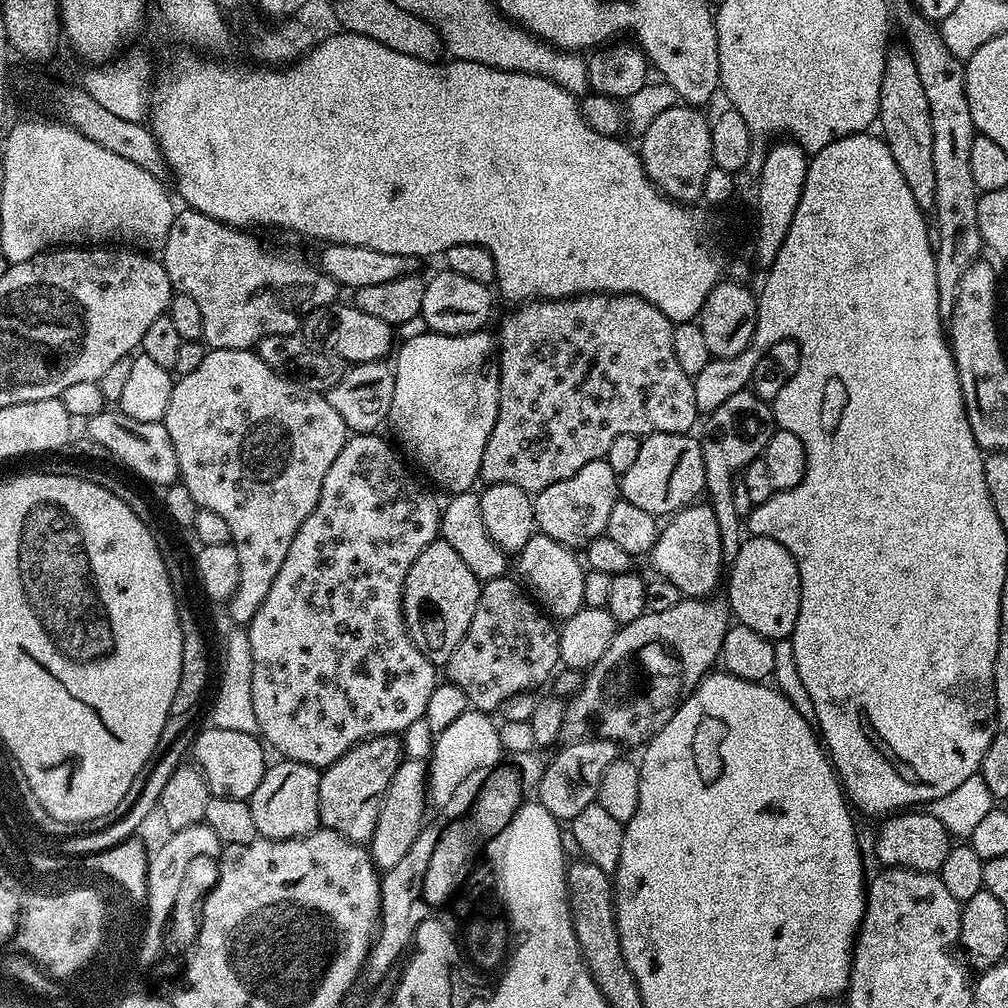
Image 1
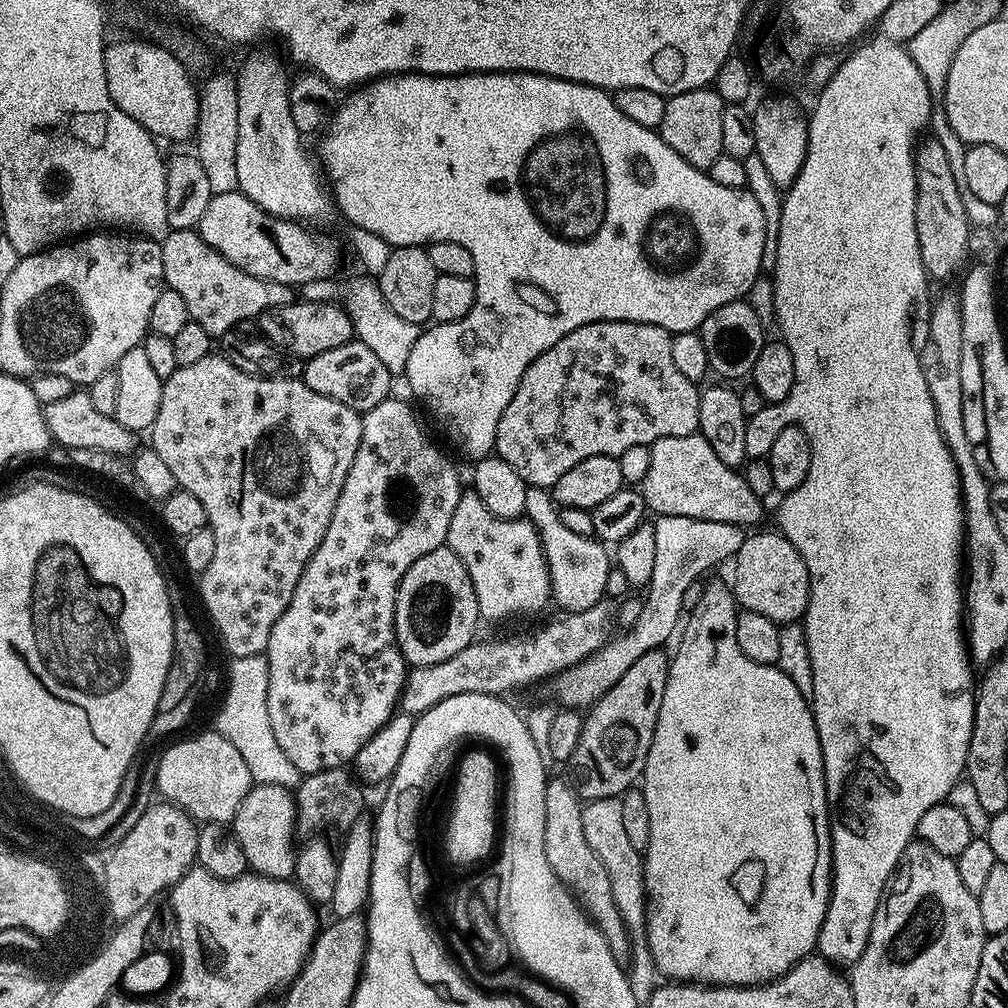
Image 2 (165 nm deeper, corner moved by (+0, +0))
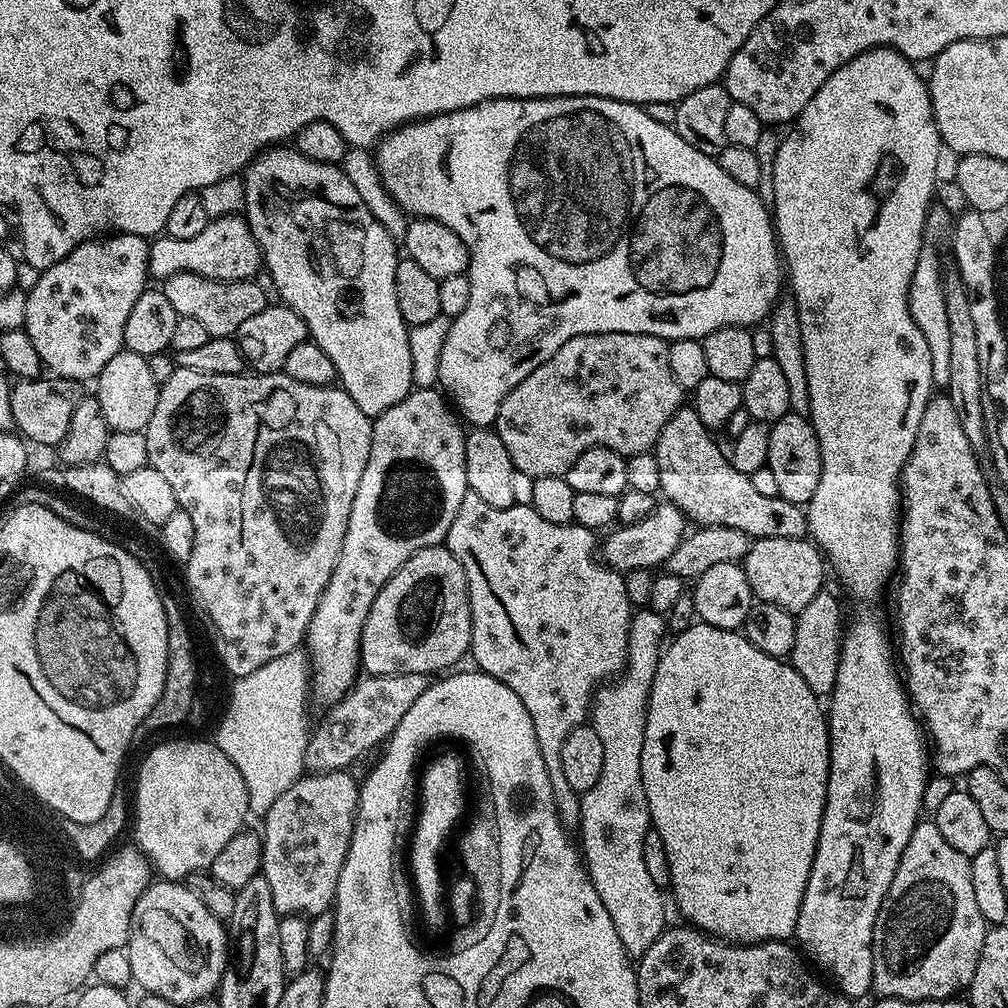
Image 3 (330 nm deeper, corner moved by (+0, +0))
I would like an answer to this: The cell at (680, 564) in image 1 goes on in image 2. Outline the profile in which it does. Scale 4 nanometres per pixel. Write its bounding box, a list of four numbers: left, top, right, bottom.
[642,580,832,988]

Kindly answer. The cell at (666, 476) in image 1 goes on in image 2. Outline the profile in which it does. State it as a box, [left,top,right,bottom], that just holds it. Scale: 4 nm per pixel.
[642,434,765,526]

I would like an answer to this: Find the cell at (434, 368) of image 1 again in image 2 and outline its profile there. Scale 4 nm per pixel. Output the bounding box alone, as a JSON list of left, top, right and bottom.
[318,72,766,462]

